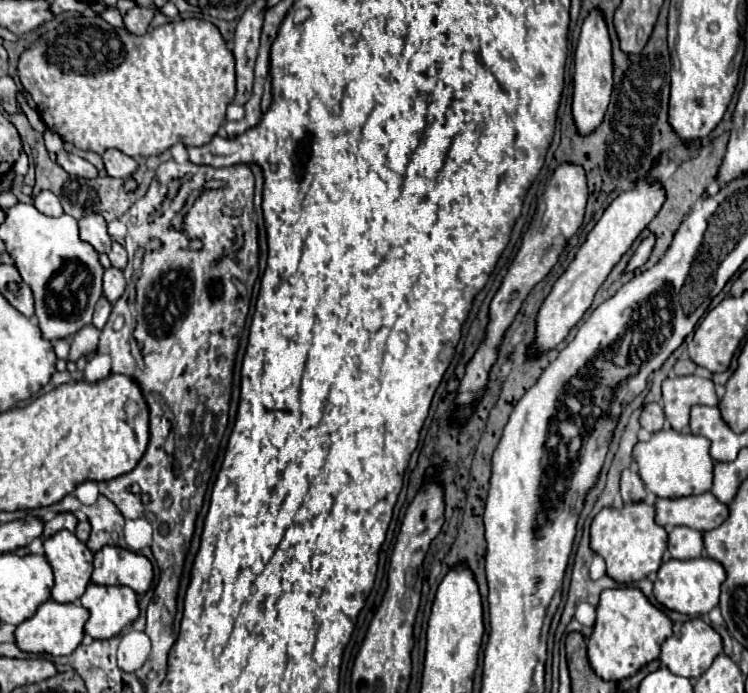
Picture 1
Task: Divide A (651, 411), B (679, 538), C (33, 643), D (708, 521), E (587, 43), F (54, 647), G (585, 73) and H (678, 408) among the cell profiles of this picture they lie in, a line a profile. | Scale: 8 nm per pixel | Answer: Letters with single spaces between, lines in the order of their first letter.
A
B
C F
D
E G
H

